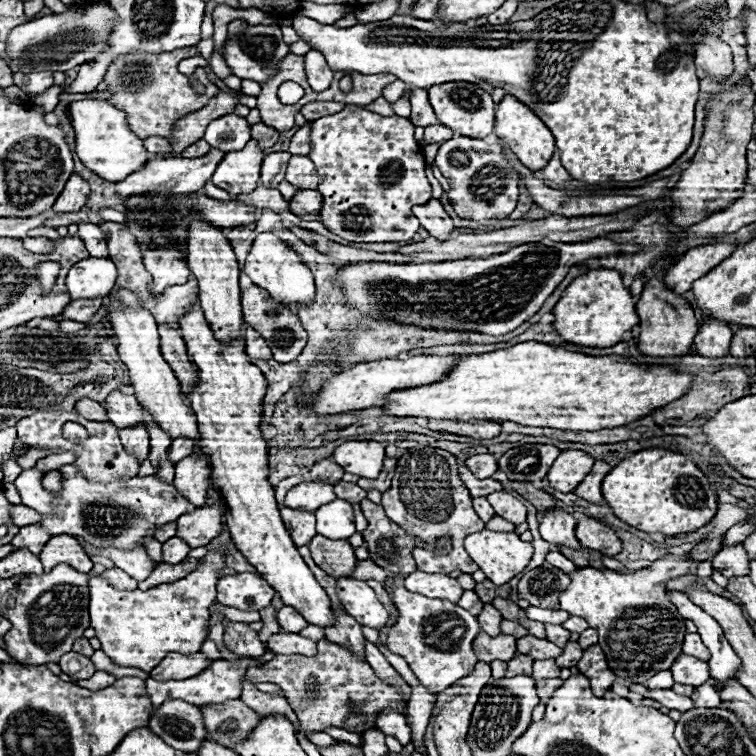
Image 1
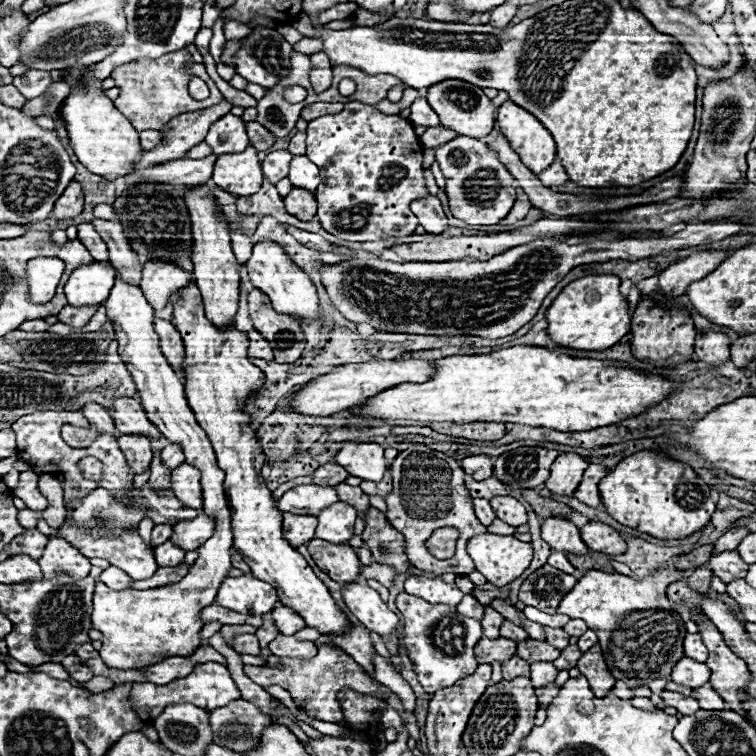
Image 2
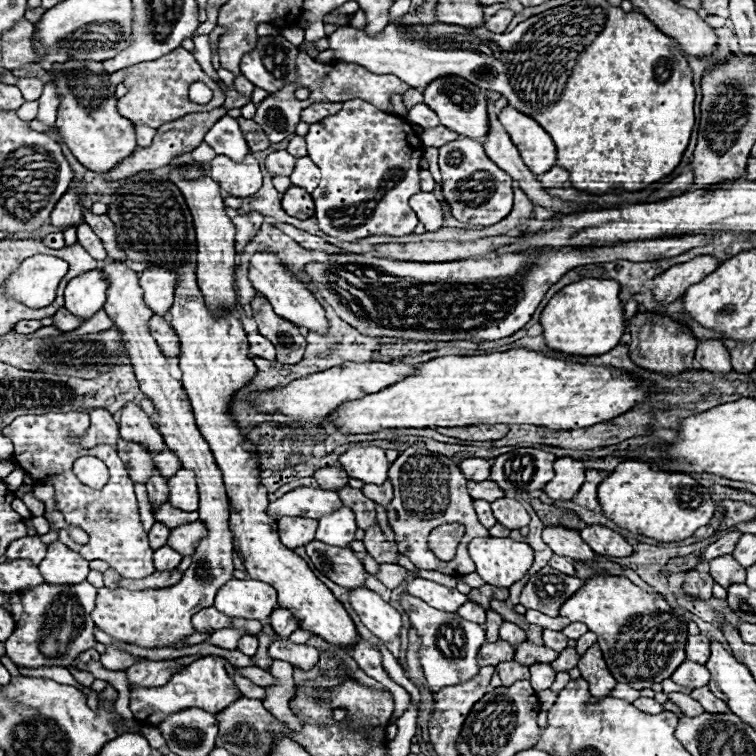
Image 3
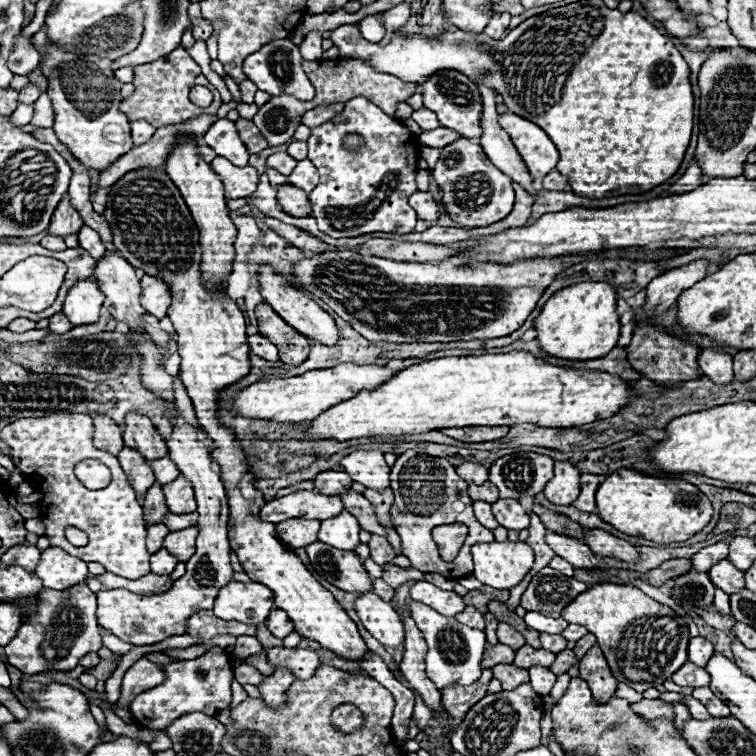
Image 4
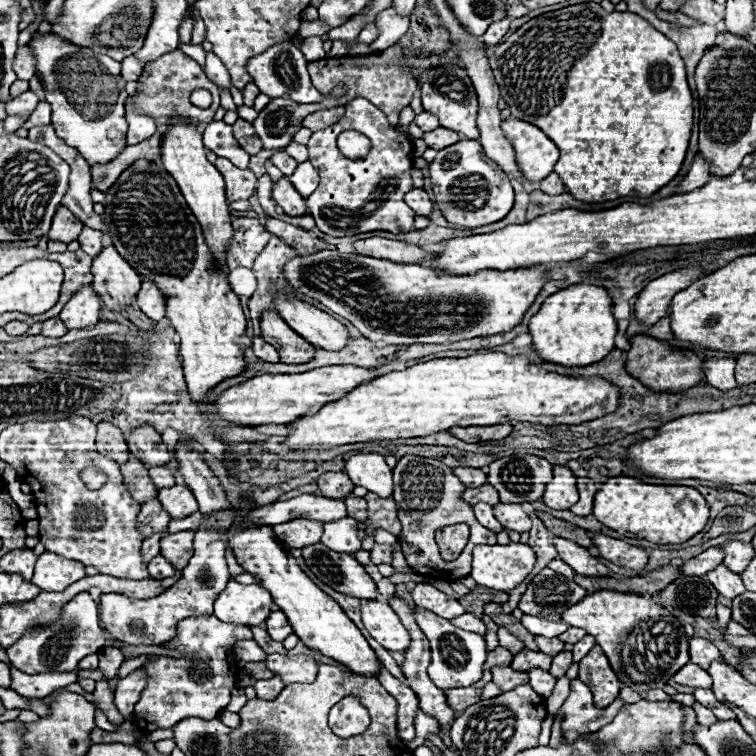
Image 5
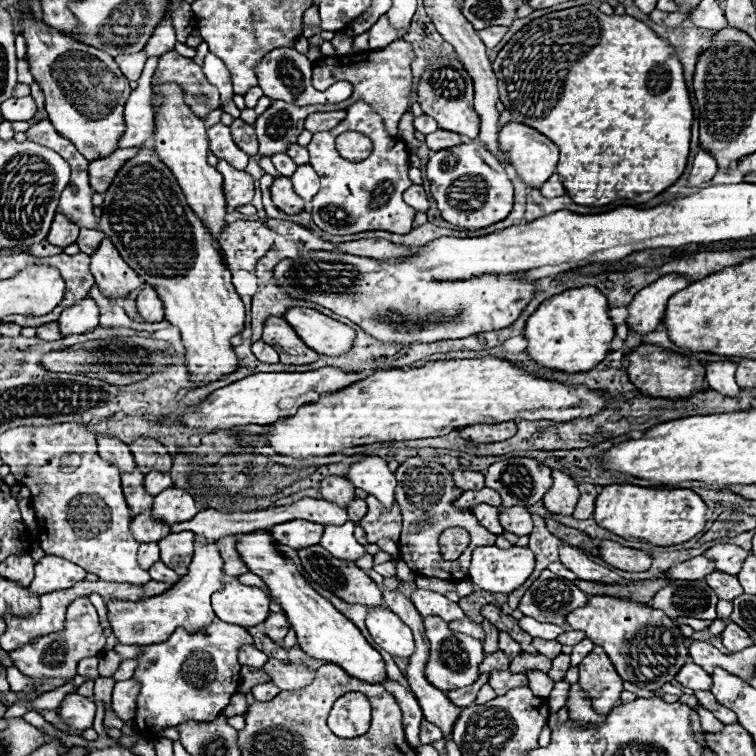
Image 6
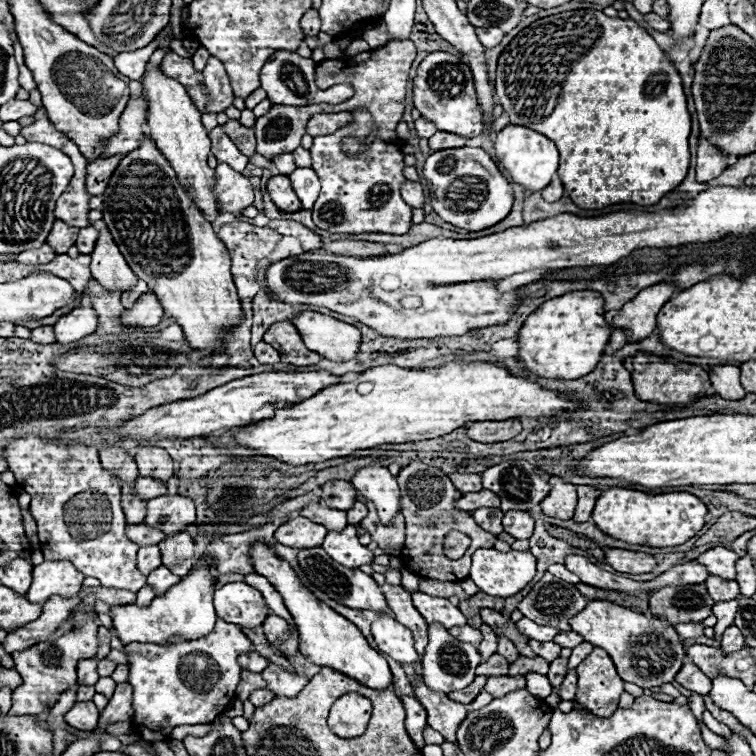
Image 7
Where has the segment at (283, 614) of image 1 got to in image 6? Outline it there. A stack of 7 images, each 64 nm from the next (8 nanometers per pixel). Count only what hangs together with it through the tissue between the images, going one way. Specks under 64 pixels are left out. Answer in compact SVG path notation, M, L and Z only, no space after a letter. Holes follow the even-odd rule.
M270 612L270 616L268 616L266 622L264 622L264 632L266 632L266 636L270 636L274 642L282 642L284 636L288 634L288 628L290 628L290 624L288 624L286 616L282 616L282 614Z

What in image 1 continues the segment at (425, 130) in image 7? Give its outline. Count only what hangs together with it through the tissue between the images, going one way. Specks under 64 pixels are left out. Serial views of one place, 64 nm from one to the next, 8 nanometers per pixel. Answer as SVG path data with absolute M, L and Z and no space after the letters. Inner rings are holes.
M414 90L414 96L410 98L412 114L410 120L414 126L432 126L438 124L438 118L428 102L428 90Z

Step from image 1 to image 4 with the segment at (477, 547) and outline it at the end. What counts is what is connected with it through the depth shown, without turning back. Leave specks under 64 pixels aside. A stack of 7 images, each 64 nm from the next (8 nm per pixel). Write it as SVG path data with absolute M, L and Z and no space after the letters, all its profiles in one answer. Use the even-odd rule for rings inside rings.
M486 542L472 546L474 576L496 590L510 590L524 580L534 564L526 542Z

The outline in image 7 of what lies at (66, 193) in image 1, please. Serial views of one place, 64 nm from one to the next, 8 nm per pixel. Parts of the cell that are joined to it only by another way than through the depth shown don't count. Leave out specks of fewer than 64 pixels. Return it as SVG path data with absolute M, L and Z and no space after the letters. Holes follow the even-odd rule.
M56 220L54 226L52 226L52 232L48 234L46 244L52 246L52 250L56 254L66 254L68 248L72 248L76 244L76 234L78 234L78 228L66 226L64 222Z

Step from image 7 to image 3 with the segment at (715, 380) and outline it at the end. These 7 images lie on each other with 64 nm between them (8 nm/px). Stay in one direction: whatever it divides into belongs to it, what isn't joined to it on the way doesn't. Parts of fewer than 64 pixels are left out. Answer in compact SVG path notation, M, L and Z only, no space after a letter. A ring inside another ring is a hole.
M702 340L702 342L698 342L696 362L702 370L712 370L714 374L720 374L720 376L732 372L730 352L724 348L722 340Z

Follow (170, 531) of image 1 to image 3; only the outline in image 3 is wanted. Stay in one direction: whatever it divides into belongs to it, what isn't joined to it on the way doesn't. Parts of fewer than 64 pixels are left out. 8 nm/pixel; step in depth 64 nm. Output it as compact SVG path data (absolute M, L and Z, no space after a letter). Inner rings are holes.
M156 522L156 524L150 528L150 532L148 532L150 546L152 546L154 550L158 550L160 546L166 546L168 534L170 534L170 528L168 528L168 526L164 526L164 524L160 524L160 522Z

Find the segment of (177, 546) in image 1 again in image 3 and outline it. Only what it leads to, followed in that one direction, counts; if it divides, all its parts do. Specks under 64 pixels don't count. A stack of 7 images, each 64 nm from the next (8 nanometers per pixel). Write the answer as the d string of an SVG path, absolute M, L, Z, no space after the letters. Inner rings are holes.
M162 546L160 550L154 552L154 568L156 570L174 570L182 556L174 552L170 546Z

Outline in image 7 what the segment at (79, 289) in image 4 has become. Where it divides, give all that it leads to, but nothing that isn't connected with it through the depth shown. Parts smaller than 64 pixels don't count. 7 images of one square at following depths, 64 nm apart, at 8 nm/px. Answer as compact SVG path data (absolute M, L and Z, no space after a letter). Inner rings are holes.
M80 306L80 308L72 310L70 314L62 316L54 324L56 342L58 344L70 344L70 342L76 342L84 336L90 336L90 334L94 334L96 324L98 324L98 316L96 316L94 308Z

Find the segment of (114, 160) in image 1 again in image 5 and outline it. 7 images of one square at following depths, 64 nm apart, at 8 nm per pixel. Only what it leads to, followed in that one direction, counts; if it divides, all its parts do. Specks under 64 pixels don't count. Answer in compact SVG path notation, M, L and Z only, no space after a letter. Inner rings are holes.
M34 32L28 46L36 58L36 74L44 84L46 102L52 106L52 124L56 134L68 146L76 148L90 166L116 158L116 154L120 154L126 146L124 134L128 130L128 122L124 118L128 92L124 94L126 82L120 76L120 62L106 54L72 46L62 38L56 38L56 34L40 36Z

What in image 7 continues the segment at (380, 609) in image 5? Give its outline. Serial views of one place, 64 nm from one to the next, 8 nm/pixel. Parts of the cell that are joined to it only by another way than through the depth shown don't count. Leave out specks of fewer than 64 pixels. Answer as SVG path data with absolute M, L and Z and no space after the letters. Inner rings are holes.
M382 614L374 624L372 624L372 636L378 644L378 648L388 654L392 660L400 664L416 664L418 652L414 650L414 640L412 632L398 624L392 616Z

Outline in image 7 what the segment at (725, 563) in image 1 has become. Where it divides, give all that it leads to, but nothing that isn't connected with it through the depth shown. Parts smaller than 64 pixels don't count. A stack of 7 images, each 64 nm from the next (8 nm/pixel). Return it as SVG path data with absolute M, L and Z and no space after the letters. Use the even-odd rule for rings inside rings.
M710 576L706 580L706 588L712 594L714 602L728 602L728 600L734 600L736 596L740 596L740 590L734 580L722 580L722 578Z

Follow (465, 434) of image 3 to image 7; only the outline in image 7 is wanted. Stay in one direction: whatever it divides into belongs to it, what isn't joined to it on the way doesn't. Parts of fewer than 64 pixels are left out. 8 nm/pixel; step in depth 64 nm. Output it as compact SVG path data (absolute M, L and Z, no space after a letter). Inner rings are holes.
M508 418L504 422L474 422L468 428L468 438L484 444L494 444L494 442L504 442L508 438L514 438L520 434L522 424L518 418Z

